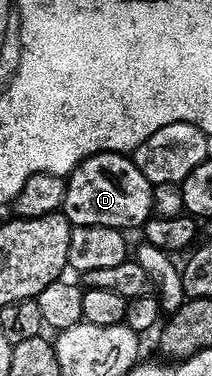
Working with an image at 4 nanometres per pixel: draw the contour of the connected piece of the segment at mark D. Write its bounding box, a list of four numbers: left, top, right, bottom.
[62,152,152,230]

